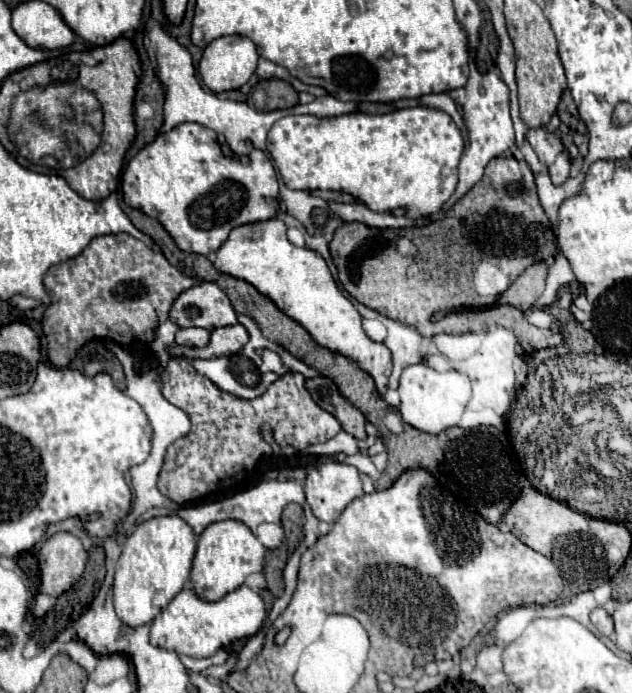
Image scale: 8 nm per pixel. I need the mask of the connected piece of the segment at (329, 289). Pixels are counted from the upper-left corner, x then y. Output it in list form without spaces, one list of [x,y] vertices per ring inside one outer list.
[[[268,219],[268,221],[258,221],[258,223],[248,223],[248,225],[240,225],[236,227],[230,237],[226,239],[226,243],[218,249],[218,257],[214,261],[214,267],[226,275],[232,275],[232,277],[238,277],[238,279],[244,279],[248,281],[250,285],[254,285],[262,295],[270,297],[276,307],[280,311],[284,311],[288,317],[292,317],[294,321],[298,321],[310,335],[312,339],[334,351],[334,353],[340,353],[352,361],[356,361],[362,371],[366,371],[368,375],[374,377],[376,381],[376,389],[380,395],[386,393],[386,385],[388,385],[388,377],[392,373],[392,355],[390,355],[390,349],[382,343],[376,343],[372,341],[364,329],[362,329],[362,317],[358,315],[356,307],[352,305],[350,299],[344,297],[344,293],[338,289],[326,261],[322,255],[318,255],[316,251],[312,249],[306,249],[306,247],[296,247],[292,245],[288,239],[286,239],[286,225],[280,221],[280,219]]]

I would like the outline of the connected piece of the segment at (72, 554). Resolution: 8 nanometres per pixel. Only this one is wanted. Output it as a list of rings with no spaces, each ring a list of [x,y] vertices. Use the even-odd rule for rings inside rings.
[[[60,531],[46,539],[38,559],[42,573],[40,591],[58,597],[82,577],[88,553],[76,535]]]

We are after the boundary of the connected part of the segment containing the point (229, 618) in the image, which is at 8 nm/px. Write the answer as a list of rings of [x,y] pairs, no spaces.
[[[248,585],[224,595],[220,601],[202,601],[192,589],[182,589],[170,605],[152,621],[150,643],[166,651],[176,651],[178,655],[190,657],[210,657],[220,647],[226,647],[234,639],[250,637],[258,633],[266,617],[262,597]]]

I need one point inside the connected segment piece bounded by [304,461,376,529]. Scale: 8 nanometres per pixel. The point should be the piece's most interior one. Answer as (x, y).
(329, 488)

